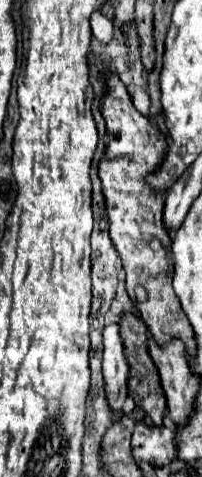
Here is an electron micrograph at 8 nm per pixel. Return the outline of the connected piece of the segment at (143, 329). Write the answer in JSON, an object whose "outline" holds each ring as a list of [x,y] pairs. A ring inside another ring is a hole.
{"outline":[[[133,313],[121,315],[121,331],[123,331],[123,343],[127,345],[127,361],[131,363],[131,379],[129,379],[129,395],[135,399],[135,403],[151,417],[155,425],[163,423],[163,417],[167,413],[167,399],[165,391],[161,387],[159,371],[149,355],[149,329],[143,323],[141,317]]]}

